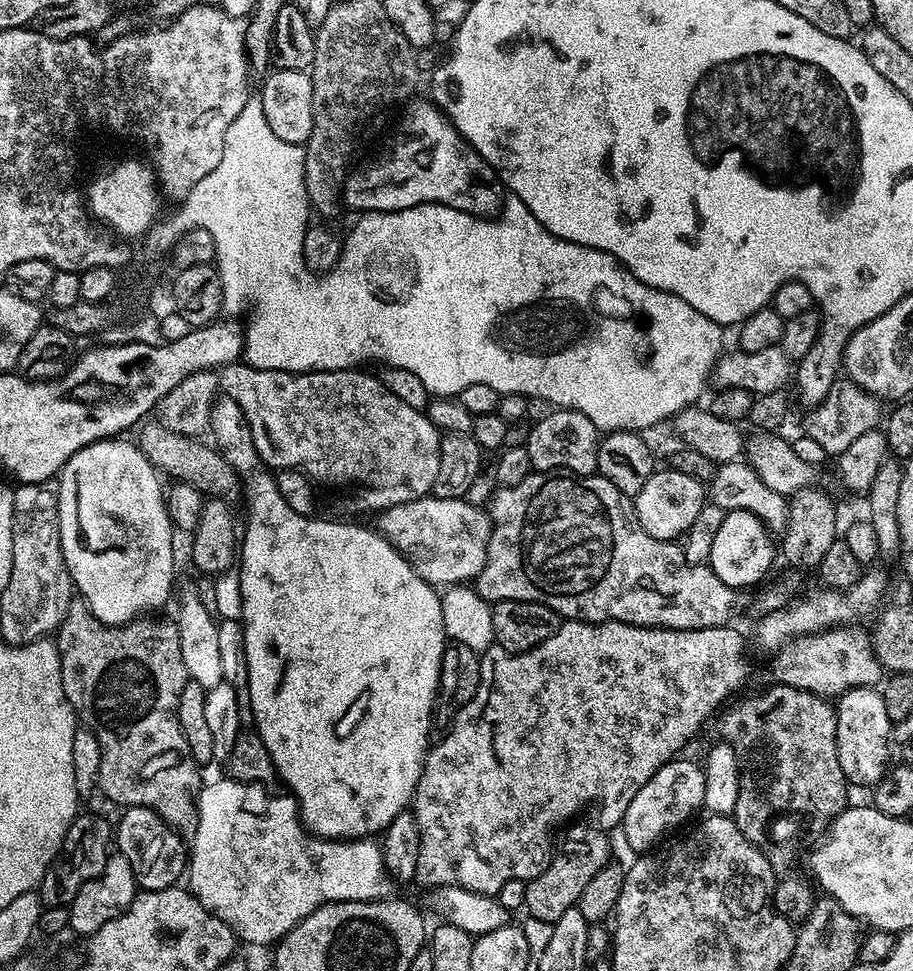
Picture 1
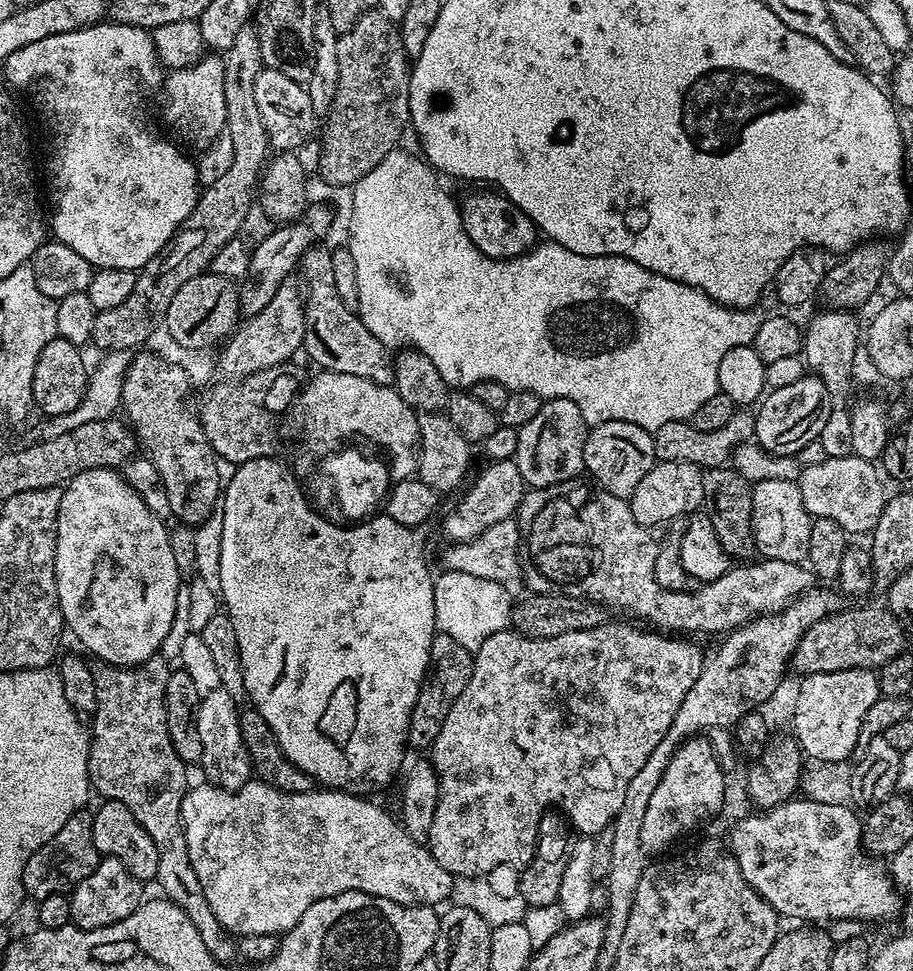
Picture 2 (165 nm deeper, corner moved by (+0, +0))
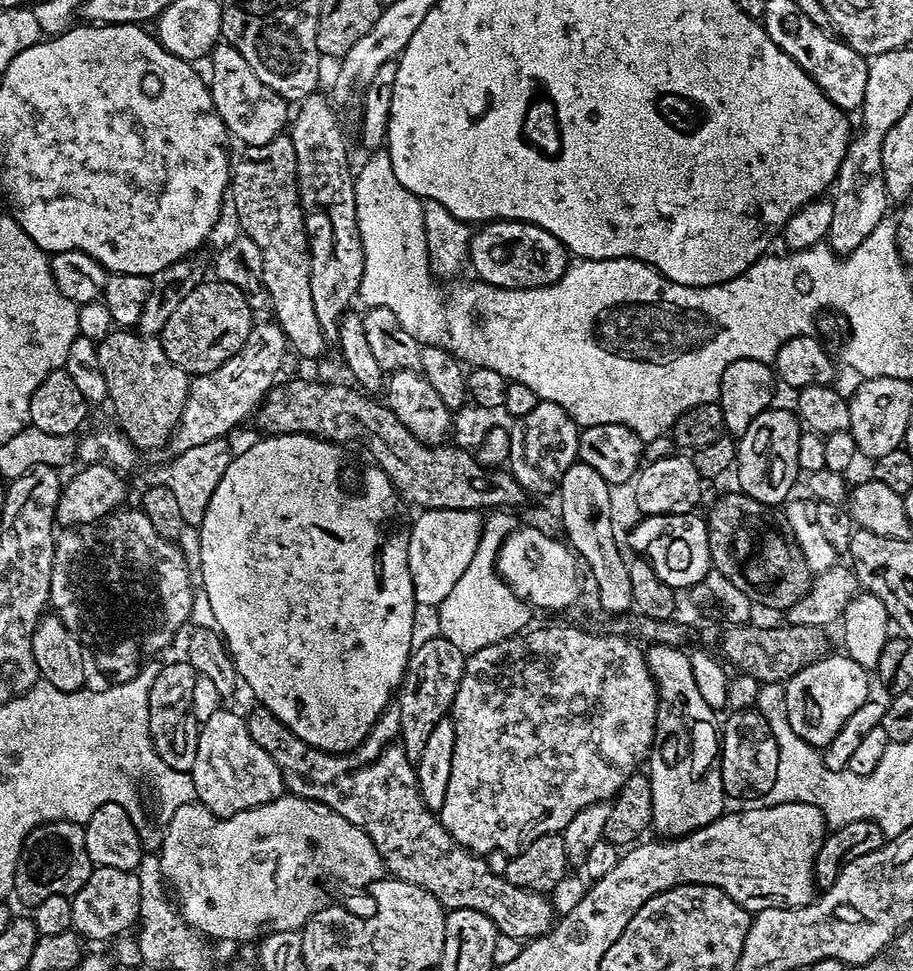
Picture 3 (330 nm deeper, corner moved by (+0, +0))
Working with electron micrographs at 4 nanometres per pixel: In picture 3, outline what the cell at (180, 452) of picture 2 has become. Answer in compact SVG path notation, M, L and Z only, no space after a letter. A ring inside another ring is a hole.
M112 330L104 341L97 343L96 349L119 431L138 450L160 448L163 444L165 447L186 406L189 373L166 358L166 350L157 337L141 336L136 330Z

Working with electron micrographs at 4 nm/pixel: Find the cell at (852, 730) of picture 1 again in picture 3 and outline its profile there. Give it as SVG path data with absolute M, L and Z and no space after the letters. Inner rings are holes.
M829 654L821 660L815 660L798 674L791 676L784 684L786 698L786 714L790 718L790 726L798 738L817 750L823 750L832 741L834 734L846 726L846 718L858 710L870 698L868 692L869 669L858 666L846 654Z

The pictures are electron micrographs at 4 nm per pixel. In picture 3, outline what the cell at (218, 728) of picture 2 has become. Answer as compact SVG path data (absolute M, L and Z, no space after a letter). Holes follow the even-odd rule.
M221 710L210 714L210 718L199 725L199 730L198 755L194 757L194 766L190 773L190 788L191 791L192 788L196 791L195 799L205 808L209 808L216 816L233 816L285 795L284 779L278 766L274 766L274 758L270 758L270 754L266 754L266 750L262 750L262 746L258 746L254 738L250 738L247 719L241 713L239 716L236 712Z

